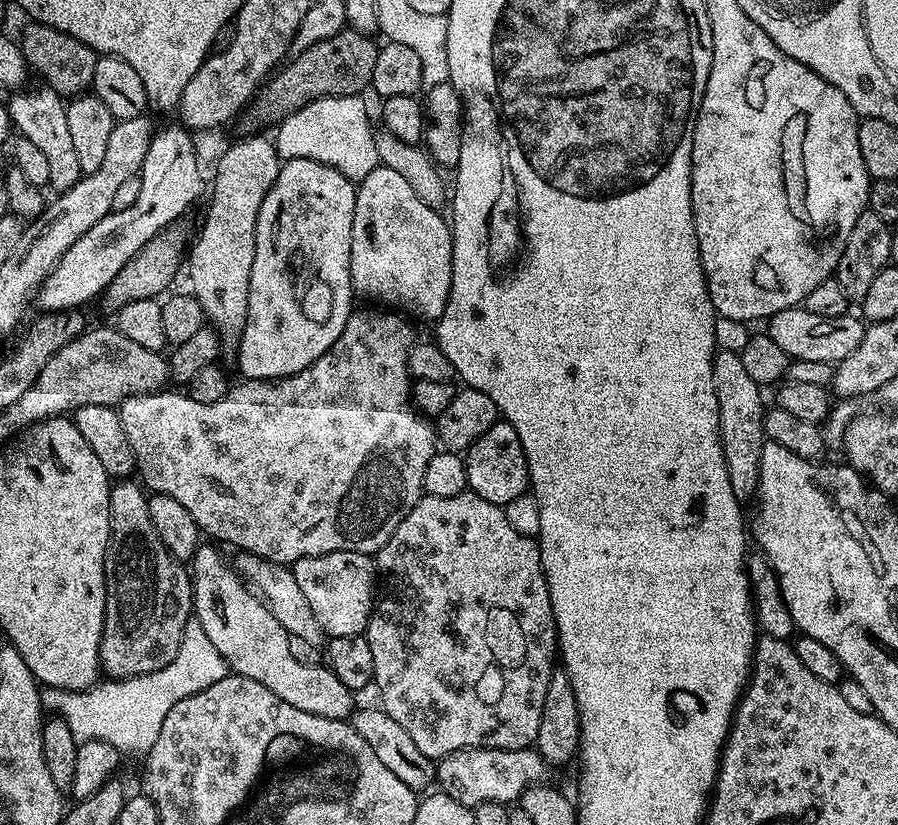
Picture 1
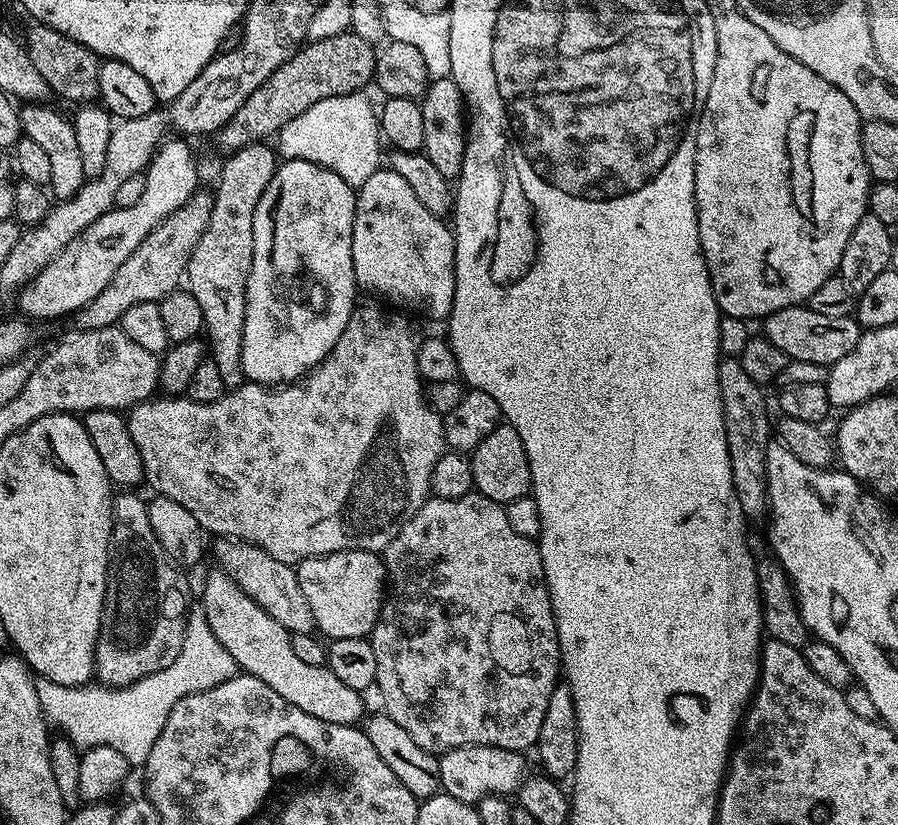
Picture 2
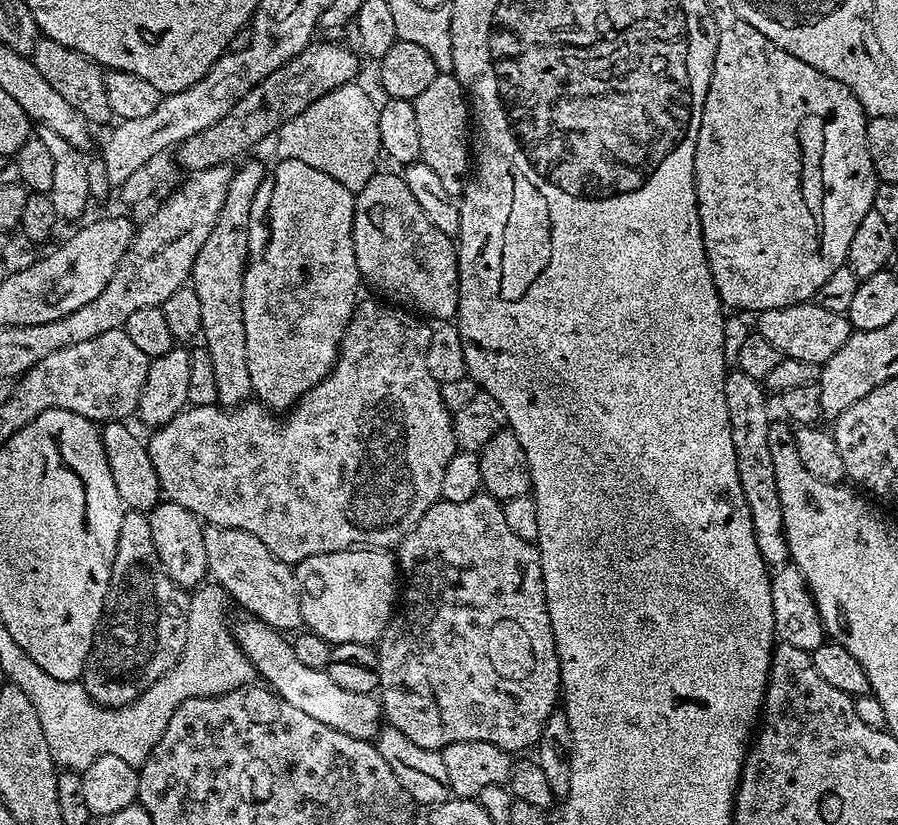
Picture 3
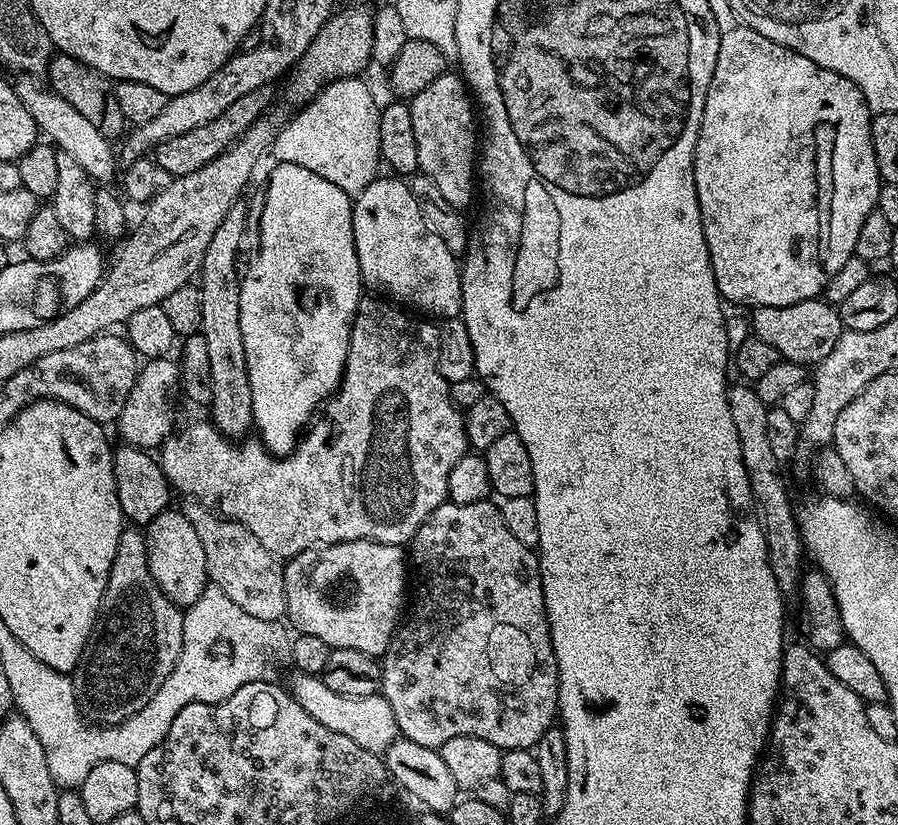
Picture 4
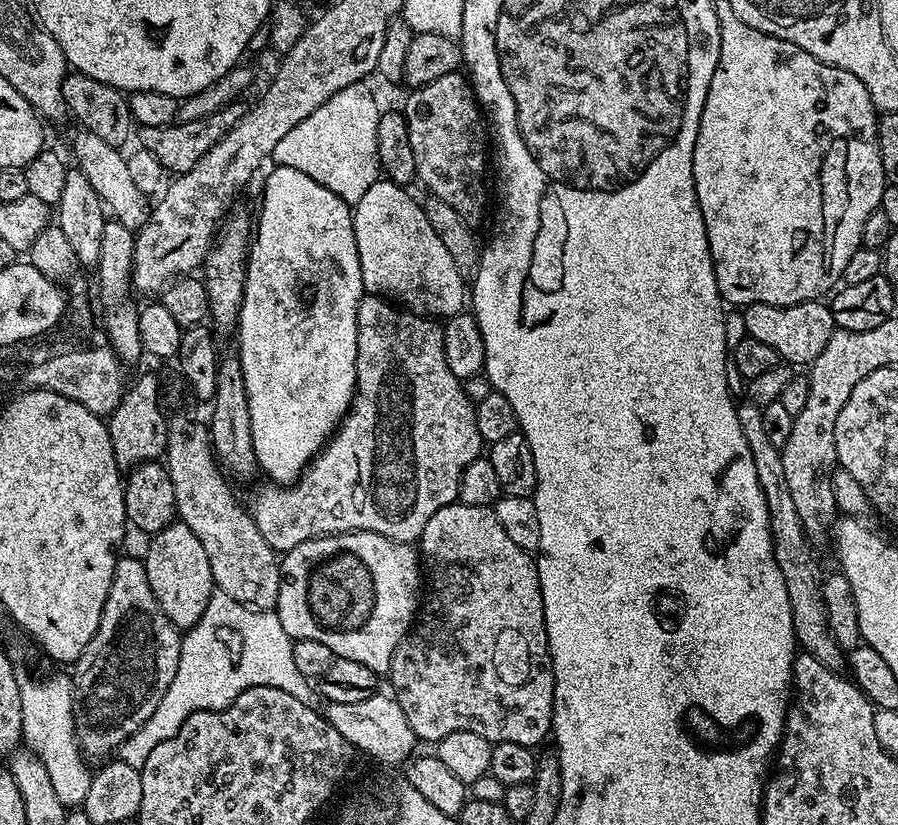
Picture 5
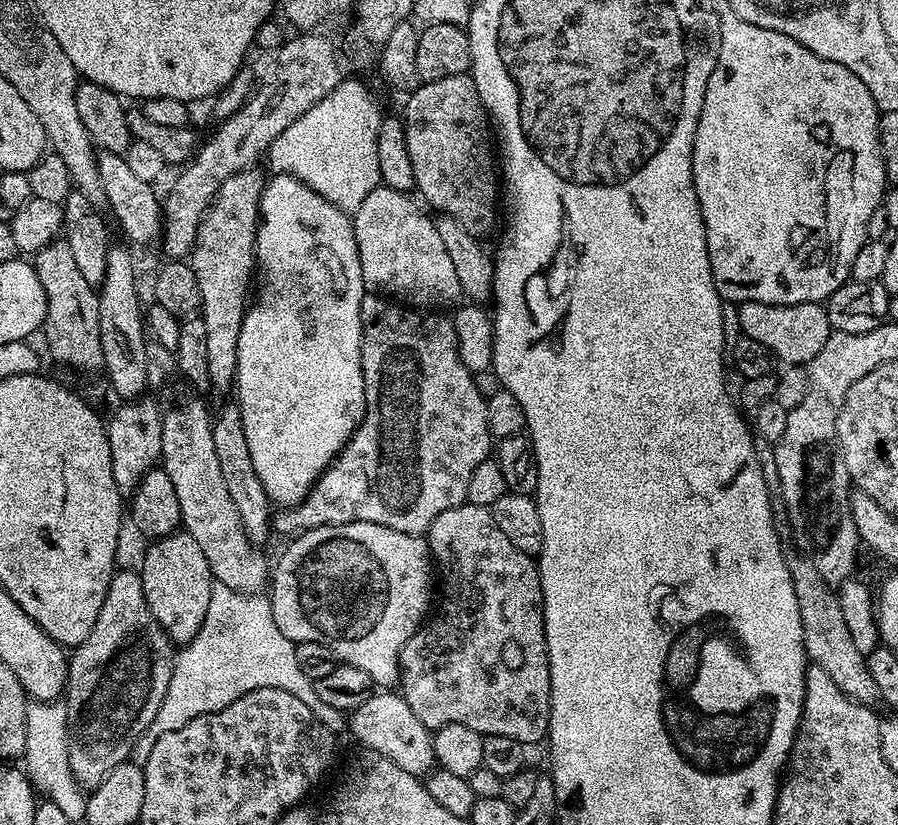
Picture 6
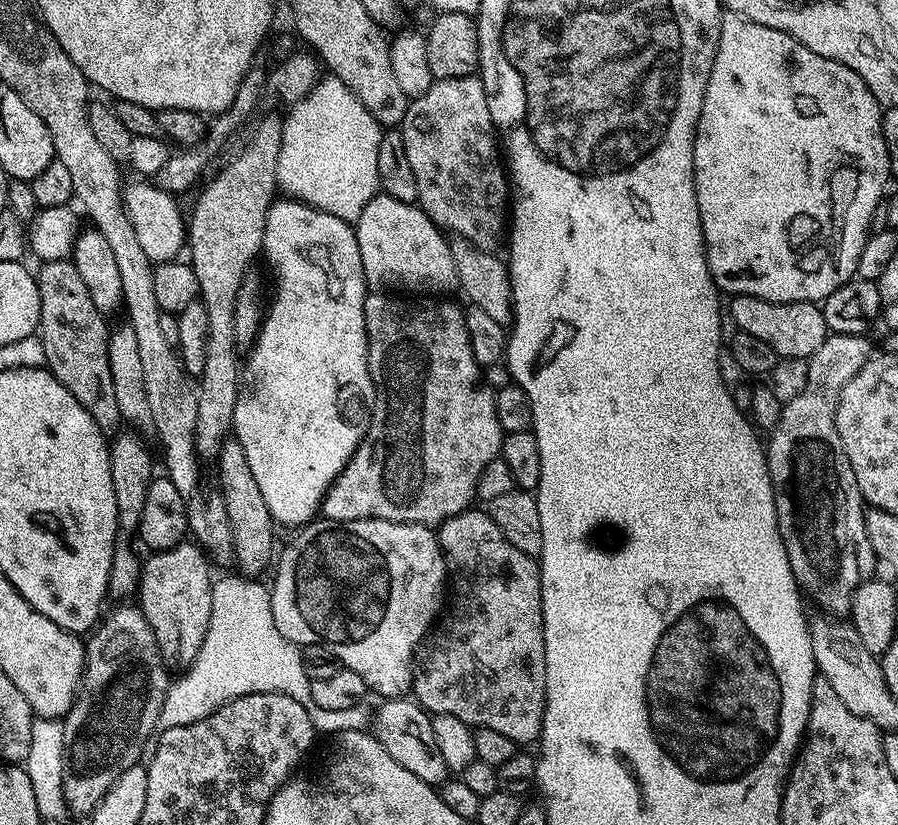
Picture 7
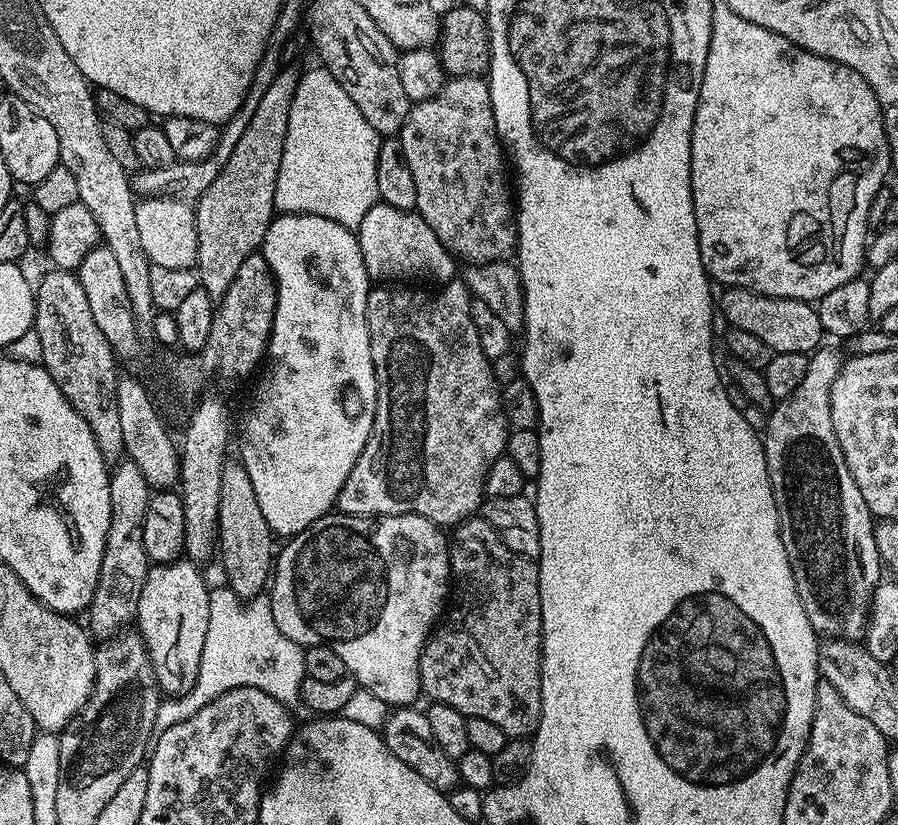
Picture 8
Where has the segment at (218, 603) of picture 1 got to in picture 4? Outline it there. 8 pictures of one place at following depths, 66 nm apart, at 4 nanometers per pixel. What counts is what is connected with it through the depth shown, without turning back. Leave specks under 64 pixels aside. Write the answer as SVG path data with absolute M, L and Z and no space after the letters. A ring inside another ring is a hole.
M301 675L299 679L296 688L294 687L294 695L296 701L302 706L302 710L306 710L306 714L310 714L310 718L318 718L318 722L322 722L322 726L330 726L330 730L338 730L338 734L346 734L346 738L358 742L358 746L362 746L362 750L383 754L396 743L401 735L396 711L393 710L383 694L350 698L334 694L320 681L319 676Z

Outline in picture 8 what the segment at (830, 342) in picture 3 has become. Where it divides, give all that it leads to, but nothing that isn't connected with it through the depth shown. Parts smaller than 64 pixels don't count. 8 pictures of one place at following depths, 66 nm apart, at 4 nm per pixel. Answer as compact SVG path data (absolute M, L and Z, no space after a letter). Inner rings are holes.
M731 286L719 293L718 308L724 311L724 316L731 327L738 330L747 330L757 338L762 338L766 346L770 346L773 353L802 352L811 354L821 347L826 333L820 313L807 300L791 300L777 296L765 296L763 292L753 292L750 288L733 288Z

